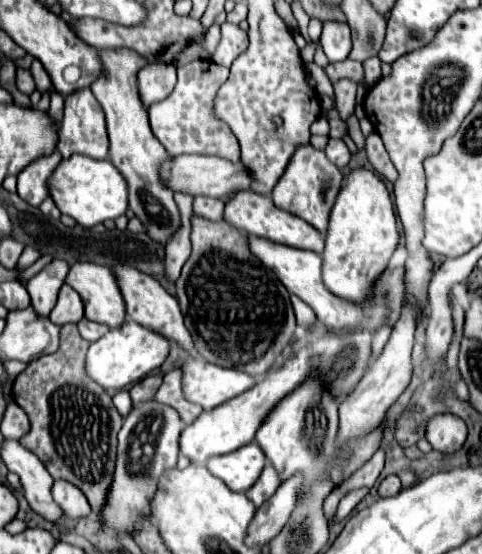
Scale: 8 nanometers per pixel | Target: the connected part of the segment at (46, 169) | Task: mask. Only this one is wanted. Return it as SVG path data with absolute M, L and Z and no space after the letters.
M55 150L47 156L39 156L25 166L17 176L17 194L31 206L39 206L49 196L49 178L53 176L61 154Z

